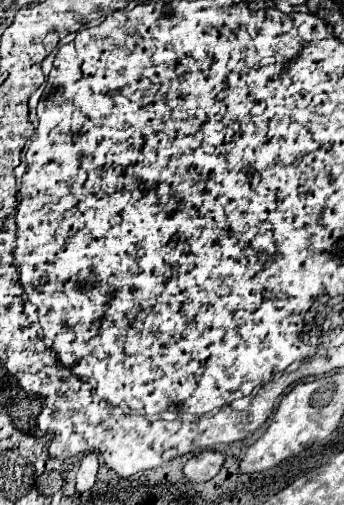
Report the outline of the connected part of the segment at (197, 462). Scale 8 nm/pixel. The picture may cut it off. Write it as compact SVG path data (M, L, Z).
M202 450L200 454L192 456L186 466L184 466L184 474L190 482L208 482L212 480L218 470L224 464L224 454L218 450Z

